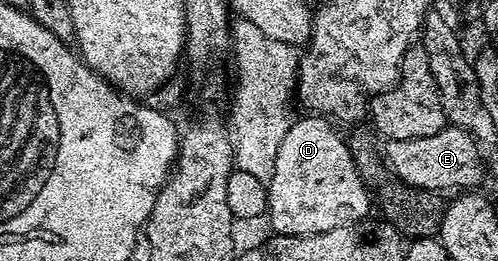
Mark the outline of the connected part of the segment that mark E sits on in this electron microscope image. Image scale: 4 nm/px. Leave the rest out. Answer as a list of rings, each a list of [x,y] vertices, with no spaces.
[[[447,124],[446,128],[436,131],[436,135],[424,135],[420,139],[387,140],[381,151],[388,168],[401,181],[417,189],[470,191],[482,181],[480,146],[467,129],[455,125]]]

